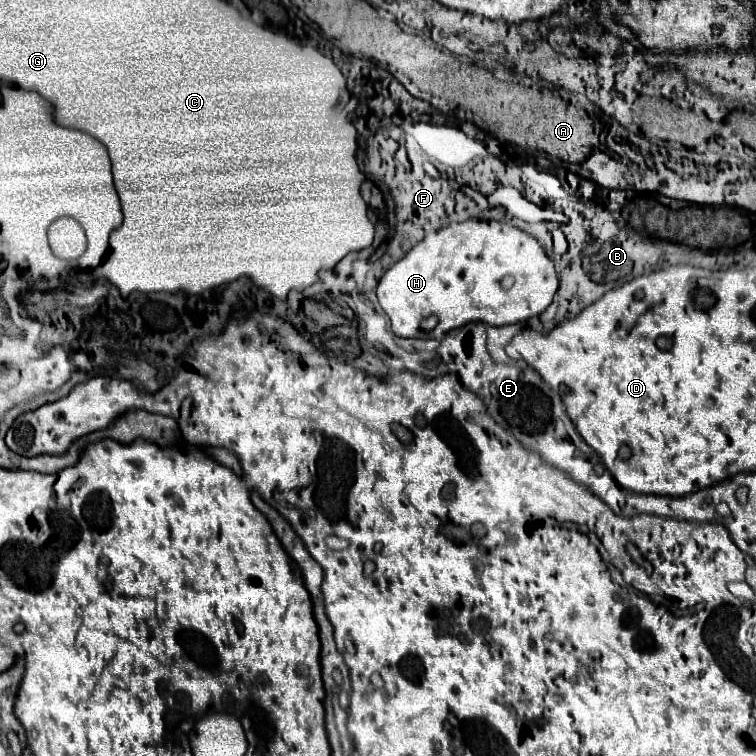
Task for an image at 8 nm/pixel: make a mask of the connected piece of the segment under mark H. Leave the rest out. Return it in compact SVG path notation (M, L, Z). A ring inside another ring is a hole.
M466 220L452 222L446 228L428 234L418 242L400 262L396 262L378 284L378 300L392 322L392 332L400 338L414 338L420 320L436 314L438 326L434 338L440 338L452 328L460 328L468 322L484 322L492 326L526 322L532 316L542 314L554 300L558 290L558 276L552 260L536 238L522 232L516 226L494 220Z

